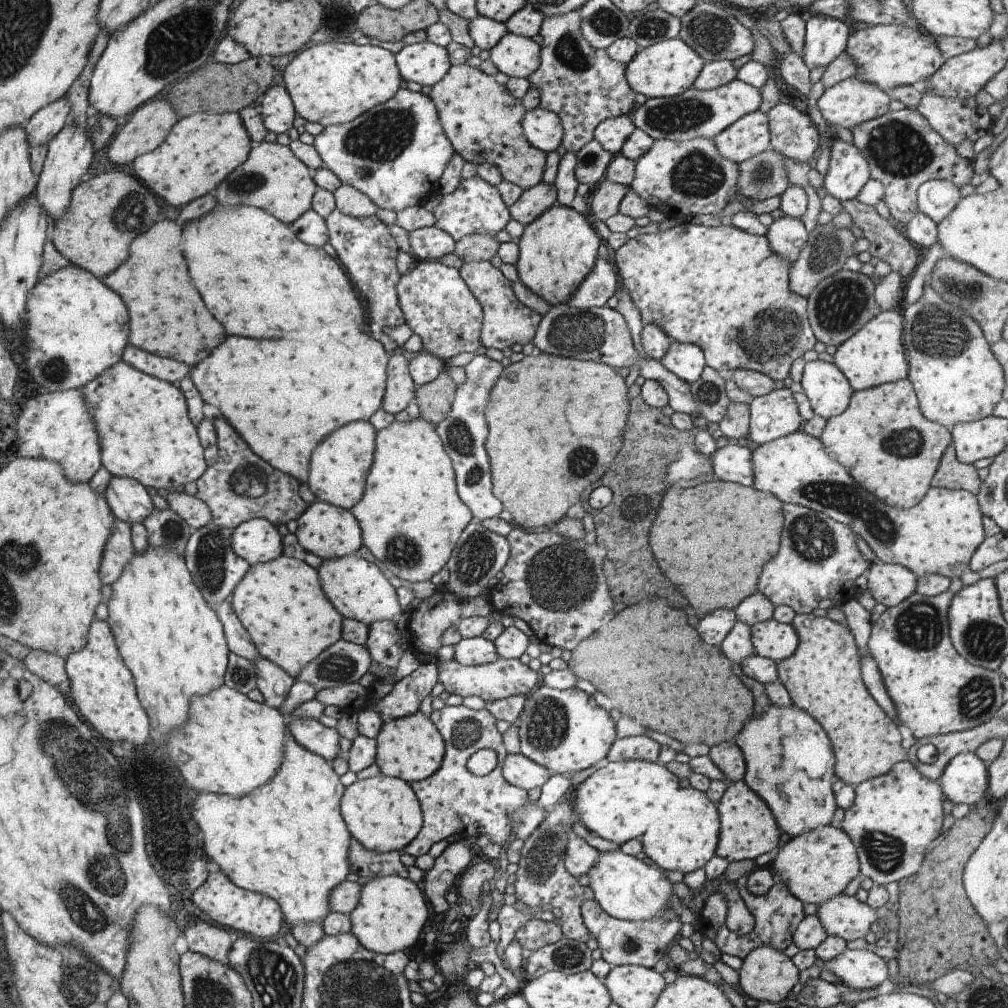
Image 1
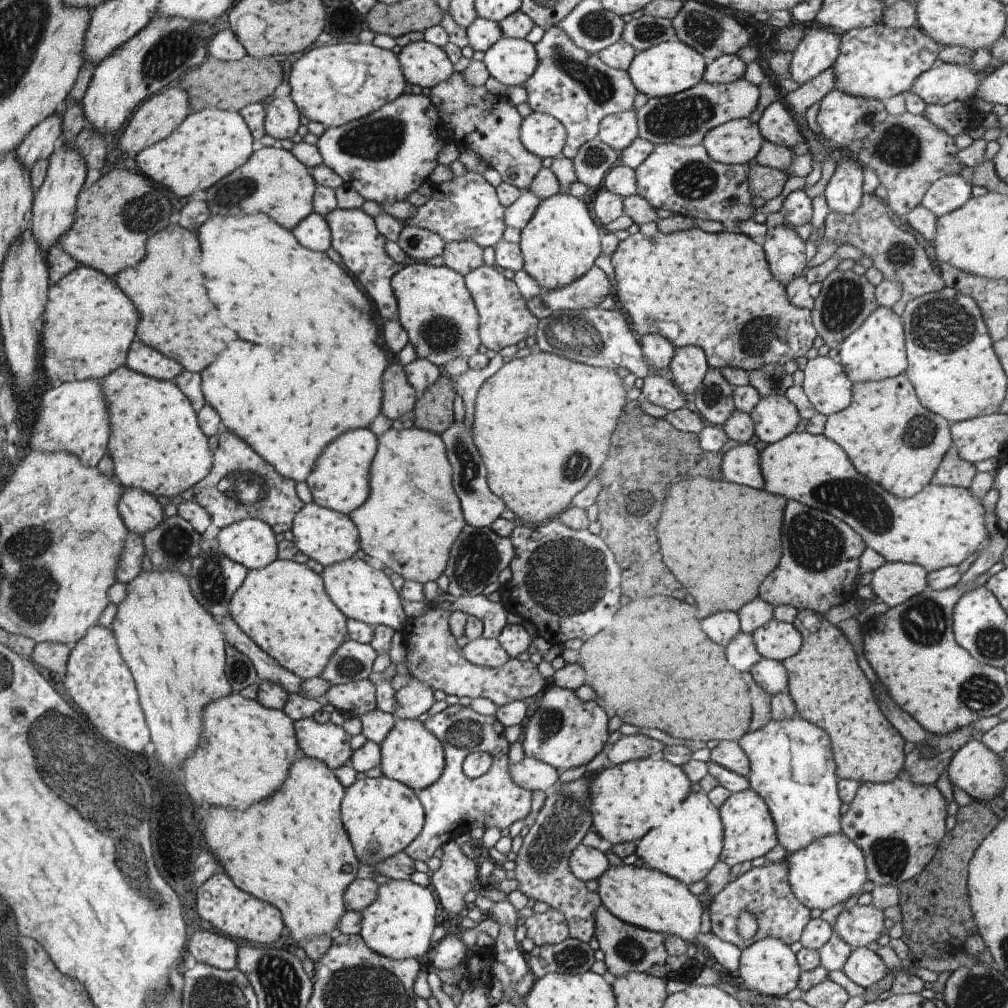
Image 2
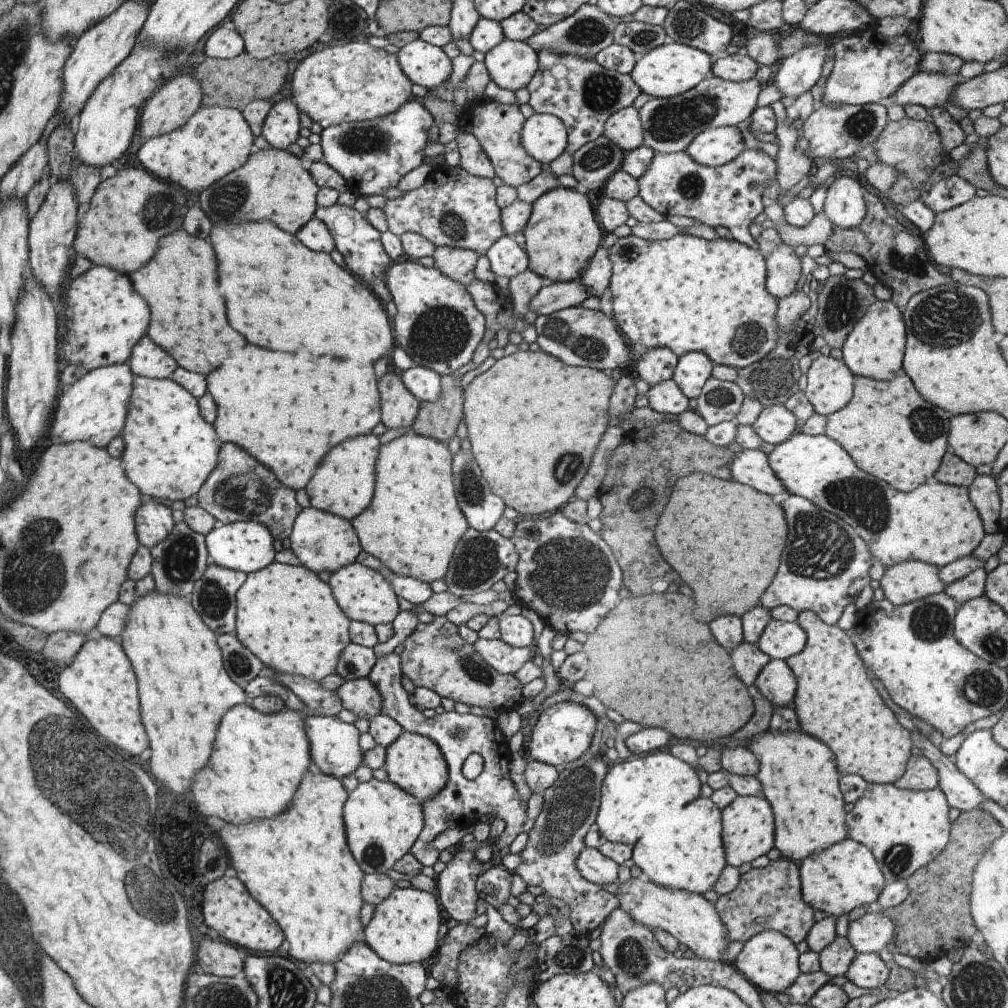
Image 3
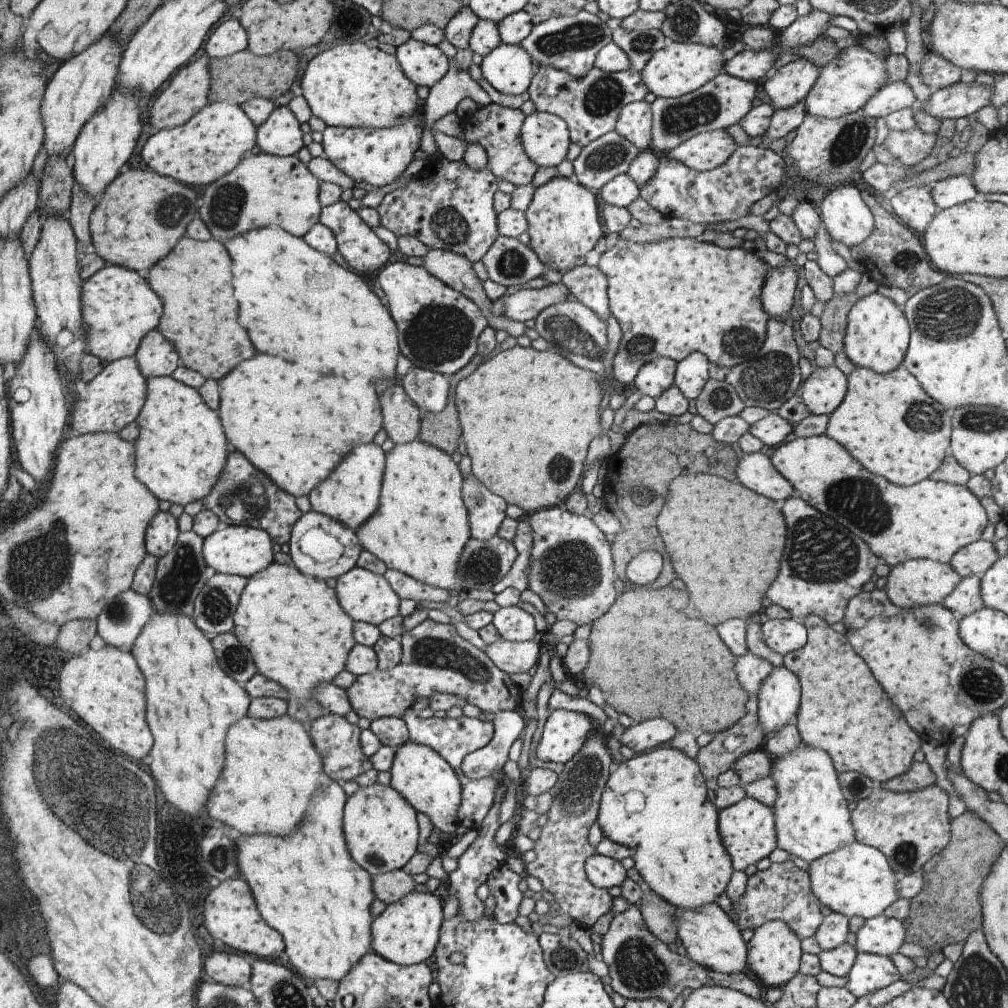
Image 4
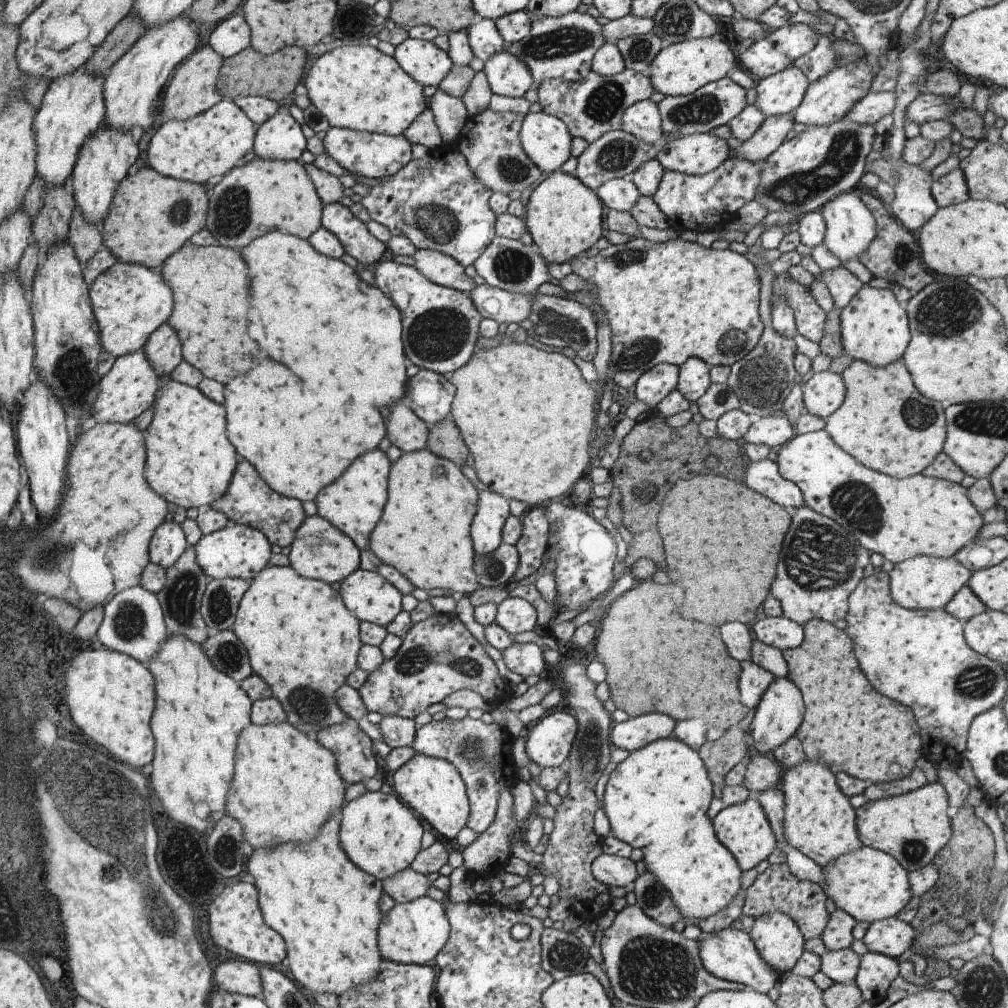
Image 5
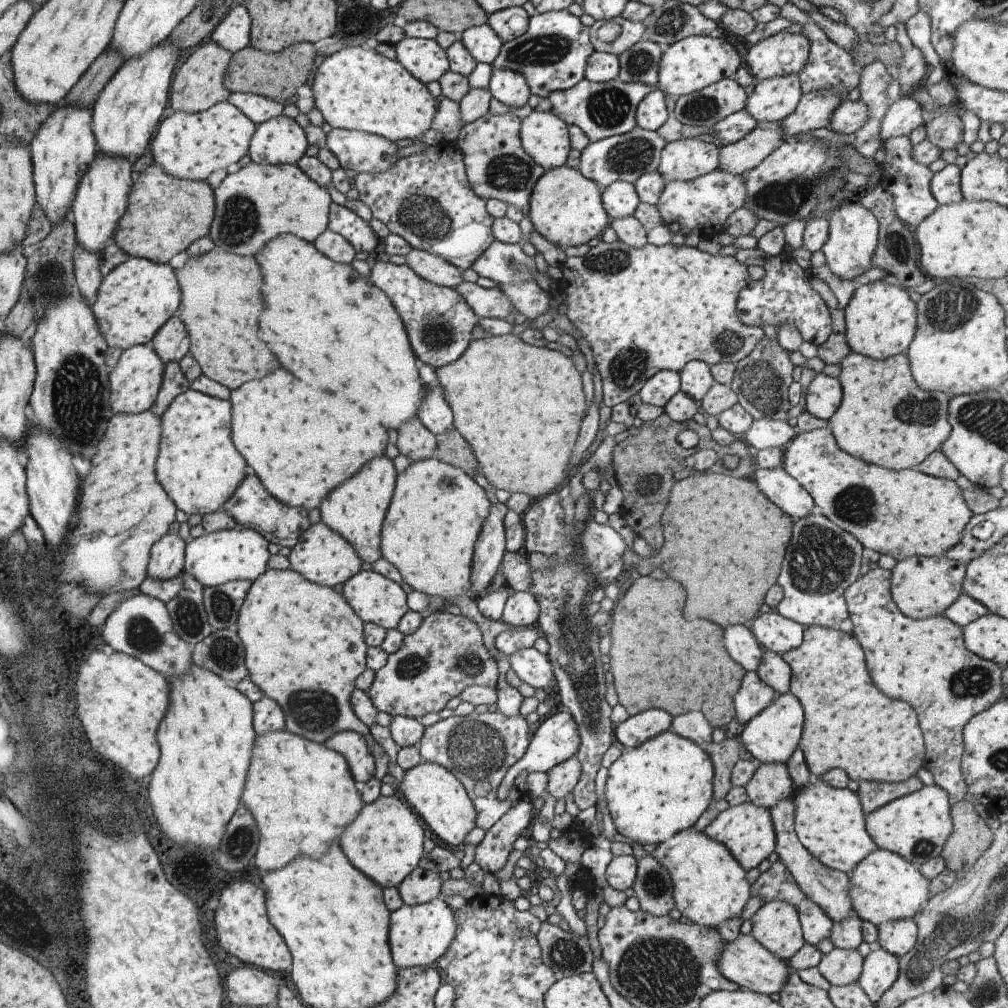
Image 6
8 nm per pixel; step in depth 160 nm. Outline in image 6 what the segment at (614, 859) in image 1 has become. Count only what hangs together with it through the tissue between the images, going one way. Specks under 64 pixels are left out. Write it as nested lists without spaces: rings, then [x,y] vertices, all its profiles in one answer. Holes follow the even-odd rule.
[[[739,934],[730,942],[725,941],[723,951],[717,960],[717,967],[724,978],[735,982],[740,989],[747,989],[755,993],[762,993],[770,996],[774,992],[780,992],[787,981],[790,972],[788,962],[780,957],[774,956],[763,944],[760,944],[750,935]]]

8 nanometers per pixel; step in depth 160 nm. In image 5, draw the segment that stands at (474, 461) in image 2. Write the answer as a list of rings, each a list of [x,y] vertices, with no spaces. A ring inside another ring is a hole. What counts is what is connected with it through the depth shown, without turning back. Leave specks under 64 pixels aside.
[[[491,490],[479,491],[477,509],[471,524],[476,555],[489,555],[500,546],[502,529],[510,516],[509,500]]]

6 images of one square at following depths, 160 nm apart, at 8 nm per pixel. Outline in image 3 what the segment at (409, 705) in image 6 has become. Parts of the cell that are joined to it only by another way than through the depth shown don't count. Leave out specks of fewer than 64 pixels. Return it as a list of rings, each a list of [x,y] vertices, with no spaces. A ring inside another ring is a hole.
[[[435,616],[430,623],[417,622],[414,632],[404,640],[404,650],[400,655],[403,676],[412,680],[416,687],[426,687],[441,697],[452,698],[470,706],[494,708],[497,712],[517,708],[523,701],[523,685],[515,674],[500,674],[478,654],[473,644],[466,643],[458,633],[459,626],[452,624],[445,616]],[[367,678],[344,681],[336,690],[343,708],[357,718],[368,719],[382,714],[382,697]]]

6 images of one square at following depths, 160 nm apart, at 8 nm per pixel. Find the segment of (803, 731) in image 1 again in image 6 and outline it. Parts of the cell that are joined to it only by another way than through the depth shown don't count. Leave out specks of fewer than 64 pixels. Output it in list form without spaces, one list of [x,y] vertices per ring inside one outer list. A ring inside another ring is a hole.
[[[814,777],[792,795],[795,804],[794,828],[802,846],[823,865],[846,874],[877,849],[866,830],[866,814],[857,793],[850,789],[837,789],[821,777]]]

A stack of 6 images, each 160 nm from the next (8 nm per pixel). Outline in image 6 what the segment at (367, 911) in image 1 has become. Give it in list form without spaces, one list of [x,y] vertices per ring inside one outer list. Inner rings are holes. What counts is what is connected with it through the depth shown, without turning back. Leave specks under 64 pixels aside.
[[[437,898],[419,905],[402,905],[391,912],[389,947],[398,969],[427,967],[434,964],[447,950],[456,936],[454,910]]]

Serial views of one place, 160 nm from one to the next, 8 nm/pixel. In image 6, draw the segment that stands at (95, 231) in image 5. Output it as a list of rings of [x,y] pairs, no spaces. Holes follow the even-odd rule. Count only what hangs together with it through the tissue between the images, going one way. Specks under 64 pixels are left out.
[[[77,243],[73,252],[73,272],[78,283],[78,292],[88,304],[95,302],[98,287],[104,278],[100,272],[100,253],[90,252]]]

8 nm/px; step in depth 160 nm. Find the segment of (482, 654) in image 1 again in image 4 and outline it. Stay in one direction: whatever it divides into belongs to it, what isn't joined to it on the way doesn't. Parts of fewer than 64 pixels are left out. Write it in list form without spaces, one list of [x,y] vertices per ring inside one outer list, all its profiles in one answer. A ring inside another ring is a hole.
[[[501,639],[486,645],[483,651],[502,672],[510,675],[528,672],[539,662],[541,648],[536,640],[517,643]]]

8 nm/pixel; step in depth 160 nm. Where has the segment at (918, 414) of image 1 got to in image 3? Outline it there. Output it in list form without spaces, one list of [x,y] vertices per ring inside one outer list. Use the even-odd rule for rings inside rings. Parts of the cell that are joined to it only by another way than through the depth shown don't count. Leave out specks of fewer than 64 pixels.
[[[902,368],[892,380],[886,381],[856,375],[853,396],[848,404],[826,418],[826,435],[848,452],[858,468],[888,482],[895,490],[908,493],[933,479],[938,471],[944,454],[948,452],[953,415],[924,400],[912,383],[912,378]]]

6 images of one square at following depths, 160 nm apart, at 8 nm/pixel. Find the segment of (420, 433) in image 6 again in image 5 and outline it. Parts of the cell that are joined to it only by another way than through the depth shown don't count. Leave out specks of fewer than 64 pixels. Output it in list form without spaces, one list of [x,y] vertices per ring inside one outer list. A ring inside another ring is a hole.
[[[405,398],[392,405],[390,416],[385,425],[391,444],[400,448],[403,453],[427,448],[429,427],[408,406]]]

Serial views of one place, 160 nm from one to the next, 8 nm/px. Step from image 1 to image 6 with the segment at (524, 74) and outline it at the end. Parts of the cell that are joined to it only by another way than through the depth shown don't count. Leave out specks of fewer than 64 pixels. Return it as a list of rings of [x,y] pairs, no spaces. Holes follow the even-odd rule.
[[[493,66],[489,91],[501,103],[510,107],[521,107],[528,102],[531,92],[522,73]]]

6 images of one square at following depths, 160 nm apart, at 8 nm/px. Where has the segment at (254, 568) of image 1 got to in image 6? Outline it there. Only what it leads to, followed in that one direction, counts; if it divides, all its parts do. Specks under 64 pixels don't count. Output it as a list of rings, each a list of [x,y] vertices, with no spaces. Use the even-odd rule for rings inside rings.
[[[270,568],[264,572],[263,575],[260,575],[258,579],[253,580],[251,588],[247,592],[247,598],[244,600],[244,604],[242,604],[242,610],[239,612],[239,620],[235,630],[239,633],[239,637],[246,646],[246,663],[247,668],[250,670],[250,677],[266,697],[271,697],[272,700],[277,701],[283,707],[283,711],[286,713],[286,728],[290,732],[317,743],[326,742],[328,738],[335,735],[337,732],[357,732],[368,740],[370,752],[376,756],[376,762],[378,762],[378,756],[384,756],[384,750],[382,750],[382,746],[376,746],[374,738],[370,736],[368,726],[357,717],[351,705],[351,694],[352,691],[356,689],[355,682],[358,676],[367,668],[366,655],[369,646],[366,644],[364,638],[364,625],[365,623],[363,620],[360,620],[360,617],[353,611],[353,608],[348,604],[345,596],[342,593],[336,592],[333,587],[313,583],[309,581],[307,577],[303,577],[299,572],[291,568],[286,570]]]

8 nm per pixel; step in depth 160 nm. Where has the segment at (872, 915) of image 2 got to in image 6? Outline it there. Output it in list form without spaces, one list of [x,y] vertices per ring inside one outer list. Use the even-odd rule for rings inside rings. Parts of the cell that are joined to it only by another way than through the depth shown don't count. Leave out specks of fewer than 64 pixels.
[[[910,917],[879,924],[876,946],[900,958],[912,952],[918,938],[917,922]]]

